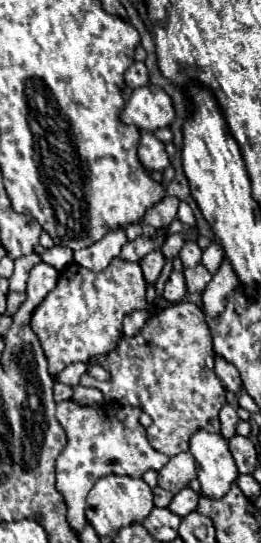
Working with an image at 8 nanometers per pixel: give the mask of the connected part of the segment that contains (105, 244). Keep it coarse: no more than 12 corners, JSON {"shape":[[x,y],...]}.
{"shape":[[125,229],[73,251],[79,265],[103,271],[127,243]]}

